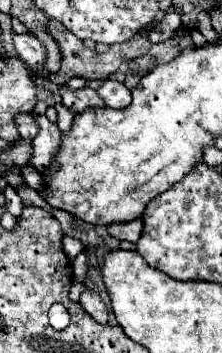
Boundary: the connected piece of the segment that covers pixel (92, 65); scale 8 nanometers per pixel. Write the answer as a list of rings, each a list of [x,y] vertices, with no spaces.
[[[52,19],[48,21],[46,31],[54,37],[54,41],[58,43],[60,53],[62,53],[62,61],[60,61],[58,73],[50,75],[50,79],[52,79],[54,83],[60,83],[60,85],[68,83],[68,79],[72,79],[72,77],[88,77],[88,79],[110,77],[124,61],[132,61],[132,59],[136,59],[136,57],[142,57],[142,55],[148,53],[148,49],[150,49],[150,41],[148,41],[148,39],[138,39],[138,37],[134,37],[134,39],[130,39],[130,41],[126,41],[126,43],[112,45],[110,51],[106,51],[106,53],[98,53],[98,51],[92,51],[92,49],[88,51],[86,45],[84,45],[76,35],[72,35],[62,23],[56,23],[56,21],[52,21]]]

